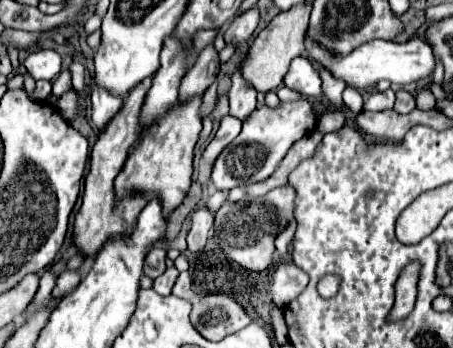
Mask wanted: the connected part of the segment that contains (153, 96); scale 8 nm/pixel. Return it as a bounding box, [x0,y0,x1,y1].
[141,31,215,129]

